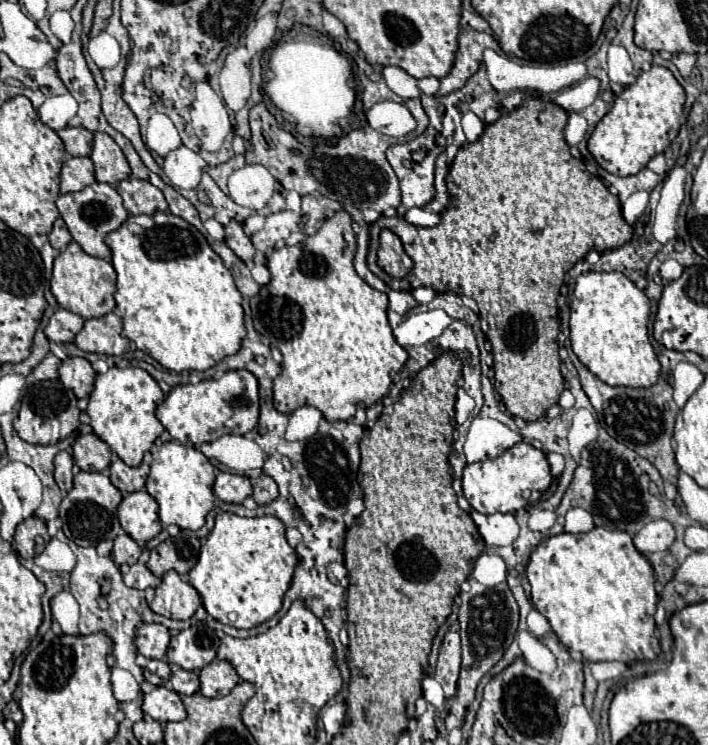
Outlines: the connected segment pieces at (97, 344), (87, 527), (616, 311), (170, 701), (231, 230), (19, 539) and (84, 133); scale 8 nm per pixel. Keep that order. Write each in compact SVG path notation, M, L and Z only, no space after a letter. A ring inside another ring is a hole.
M111 312L101 318L85 320L83 330L75 336L75 346L85 352L101 352L123 356L129 350L129 340L123 336L122 318Z
M77 472L73 488L59 506L59 520L63 522L65 536L79 546L97 546L101 540L113 540L121 530L117 518L119 502L121 492L111 484L105 472Z
M583 272L577 278L571 308L571 346L579 360L609 386L639 386L651 388L657 384L661 374L661 364L647 336L649 324L649 298L621 272Z
M157 686L153 692L145 694L143 712L161 724L171 720L183 720L187 716L179 694L169 690L167 686Z
M231 220L227 226L225 226L225 242L227 246L251 268L253 266L253 254L255 254L255 248L251 244L251 238L243 232L243 226L237 222L237 220Z
M33 516L23 520L17 526L13 540L15 540L15 550L19 552L19 556L25 560L33 560L37 554L43 552L43 546L47 546L51 536L47 534L45 522Z
M67 126L67 128L61 128L57 134L61 136L61 140L65 144L65 150L71 156L89 156L91 154L93 132L89 132L87 128Z

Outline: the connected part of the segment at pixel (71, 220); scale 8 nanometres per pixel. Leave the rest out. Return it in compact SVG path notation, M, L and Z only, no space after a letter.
M93 182L89 186L85 186L79 192L69 192L69 194L61 194L57 198L57 208L61 212L61 218L65 220L73 240L91 256L95 258L103 258L103 260L111 260L111 250L105 244L105 236L111 230L117 230L129 216L129 212L123 208L123 200L119 196L119 192L105 184L105 182Z

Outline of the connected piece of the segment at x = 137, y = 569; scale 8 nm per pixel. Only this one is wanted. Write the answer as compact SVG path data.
M133 564L127 568L127 572L123 574L123 580L127 586L137 588L137 590L145 590L145 588L155 588L161 578L157 578L155 574L151 574L151 570L145 564Z

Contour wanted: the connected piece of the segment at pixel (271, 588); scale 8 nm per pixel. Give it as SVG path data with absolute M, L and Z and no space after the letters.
M219 512L187 580L201 594L205 610L215 620L233 628L253 628L281 610L297 562L297 552L289 546L285 526L279 518L245 518L231 512Z

